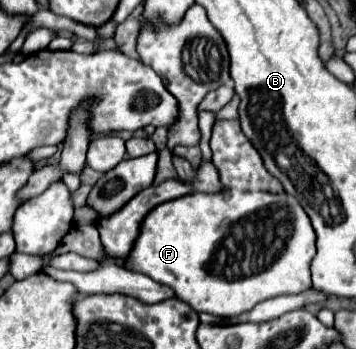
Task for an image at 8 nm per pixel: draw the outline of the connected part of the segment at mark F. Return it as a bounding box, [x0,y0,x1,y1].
[127,187,315,317]

